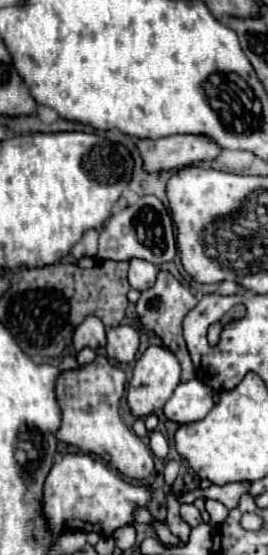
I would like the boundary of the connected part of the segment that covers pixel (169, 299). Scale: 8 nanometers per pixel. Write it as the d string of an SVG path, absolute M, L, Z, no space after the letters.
M159 271L155 285L153 285L151 289L143 291L141 297L139 297L139 301L137 301L137 315L139 315L141 325L143 325L145 329L153 331L153 333L163 341L163 345L177 357L177 361L179 361L179 365L181 365L181 383L191 381L191 379L195 377L195 369L193 369L189 351L187 351L187 347L185 347L181 321L183 321L183 317L187 315L187 311L191 311L197 303L199 303L197 295L193 295L185 285L181 285L169 271Z

